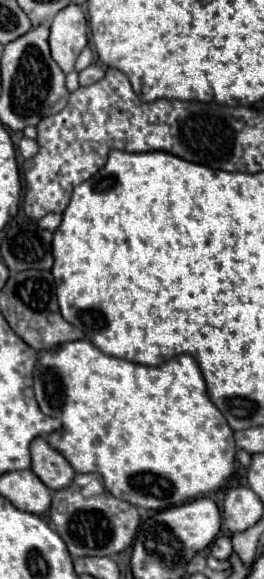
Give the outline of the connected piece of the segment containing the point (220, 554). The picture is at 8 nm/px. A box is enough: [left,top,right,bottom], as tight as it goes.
[209,536,233,560]

